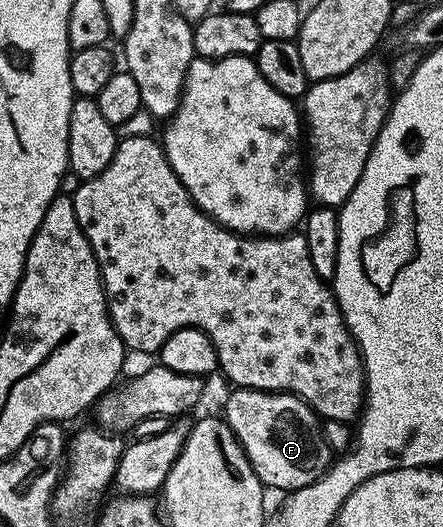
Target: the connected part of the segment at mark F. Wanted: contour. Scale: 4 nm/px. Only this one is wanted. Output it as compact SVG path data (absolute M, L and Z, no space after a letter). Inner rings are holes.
M234 387L232 391L225 400L225 425L241 443L266 489L282 488L285 494L296 492L326 472L331 463L329 444L317 425L317 413L304 400L289 392L263 392L259 388Z

